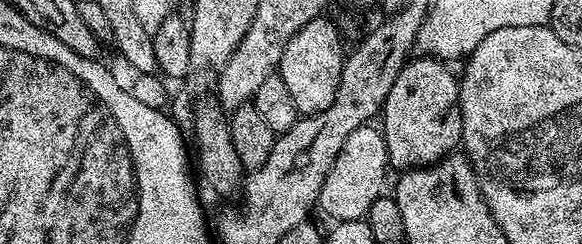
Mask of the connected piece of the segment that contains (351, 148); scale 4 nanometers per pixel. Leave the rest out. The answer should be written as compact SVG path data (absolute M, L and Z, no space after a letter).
M366 125L350 133L329 175L323 181L322 191L317 198L318 208L331 217L330 220L358 221L362 220L368 211L368 207L380 196L381 183L388 166L387 145L384 142L382 132L373 125Z

